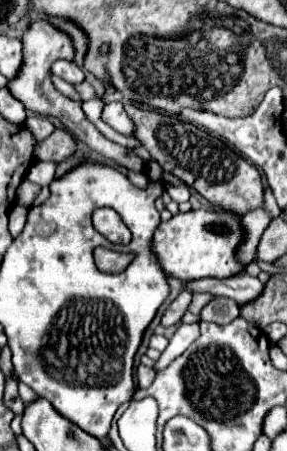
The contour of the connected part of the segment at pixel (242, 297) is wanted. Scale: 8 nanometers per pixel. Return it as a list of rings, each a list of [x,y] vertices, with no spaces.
[[[238,273],[234,277],[226,279],[214,279],[214,277],[204,277],[200,281],[190,281],[182,283],[186,291],[190,293],[210,293],[210,295],[222,295],[234,299],[238,305],[254,301],[258,295],[262,295],[264,285],[260,283],[258,277],[250,277],[248,273]]]

